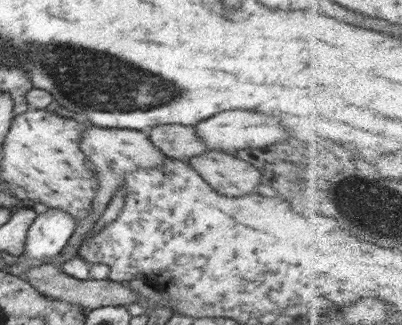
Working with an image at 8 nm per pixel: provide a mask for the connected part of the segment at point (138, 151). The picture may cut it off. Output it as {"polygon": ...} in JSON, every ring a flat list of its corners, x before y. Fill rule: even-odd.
{"polygon":[[88,124,87,129,83,132,83,137,80,139,79,147,93,167,93,170,98,174,99,190,93,209,88,212,86,218,77,224,72,236,70,236,66,246,62,249,61,257,59,261,56,262,56,264,60,266,66,261,79,256,82,239,86,237,87,232,93,229,94,223,104,212,106,204,111,200,113,193,120,188,123,174,138,169,163,166,163,162,170,159,159,148,156,148,152,144,147,131,109,129,94,125,90,126,90,124]]}

